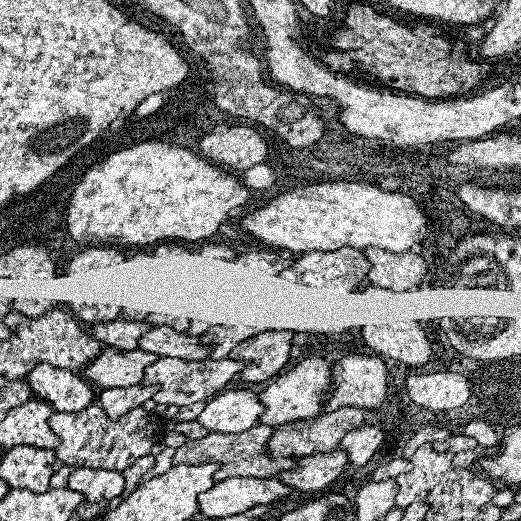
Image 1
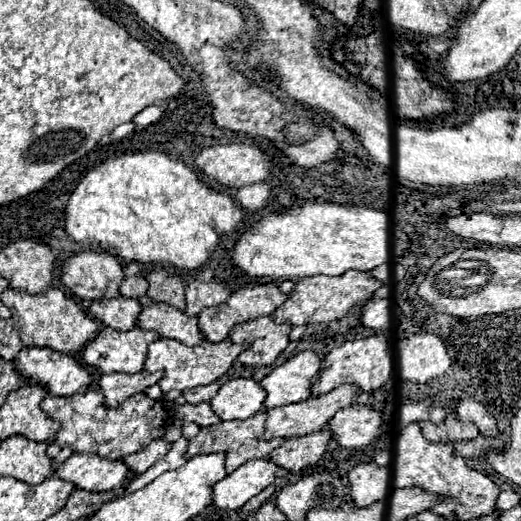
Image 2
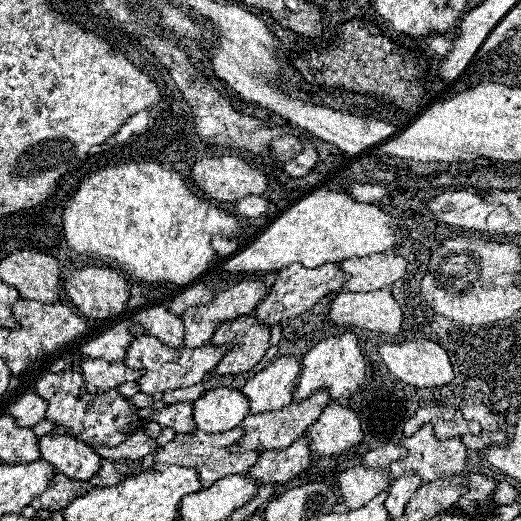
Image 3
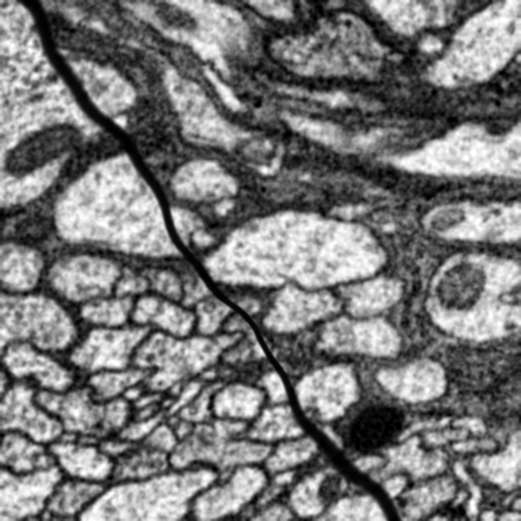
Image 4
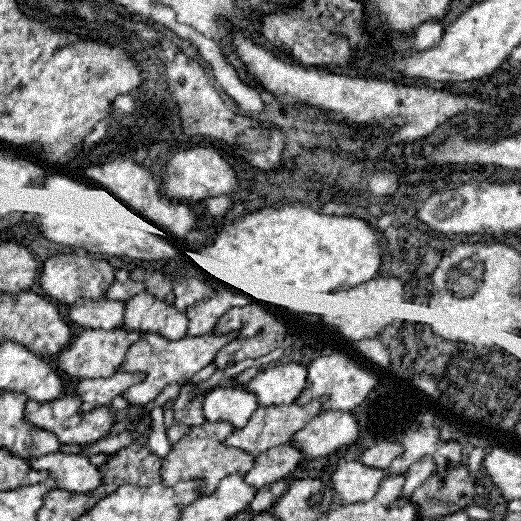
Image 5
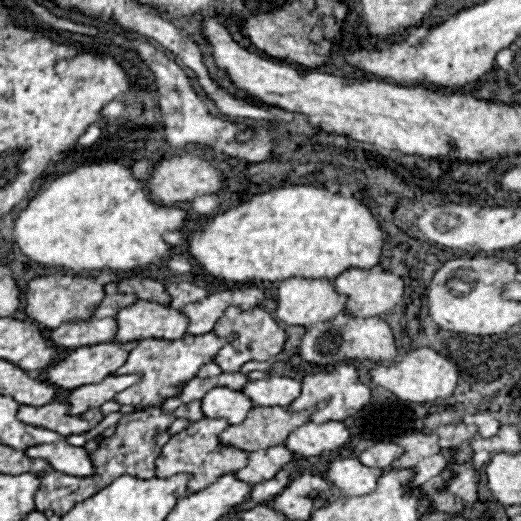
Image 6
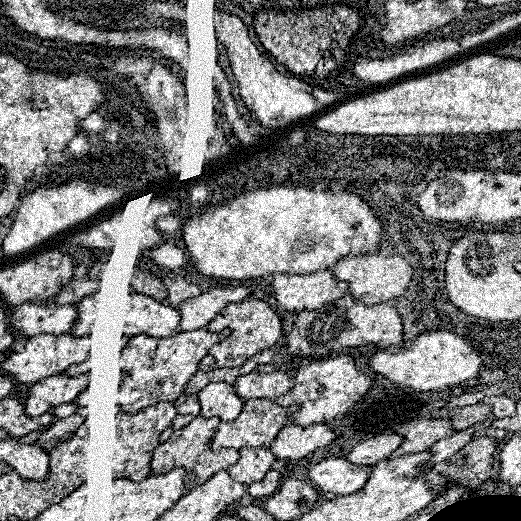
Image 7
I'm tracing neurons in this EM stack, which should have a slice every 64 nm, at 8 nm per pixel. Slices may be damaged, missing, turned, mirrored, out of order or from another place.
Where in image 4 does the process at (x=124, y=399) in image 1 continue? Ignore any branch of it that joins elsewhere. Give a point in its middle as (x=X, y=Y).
(x=106, y=385)

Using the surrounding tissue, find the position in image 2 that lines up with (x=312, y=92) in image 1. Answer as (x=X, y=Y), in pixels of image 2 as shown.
(x=345, y=110)

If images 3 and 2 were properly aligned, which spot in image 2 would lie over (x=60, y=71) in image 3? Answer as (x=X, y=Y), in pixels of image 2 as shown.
(x=72, y=64)

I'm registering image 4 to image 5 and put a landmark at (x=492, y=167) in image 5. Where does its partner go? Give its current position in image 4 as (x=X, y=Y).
(x=489, y=180)

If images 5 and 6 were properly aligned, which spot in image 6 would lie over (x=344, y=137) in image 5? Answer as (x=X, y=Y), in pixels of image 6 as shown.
(x=349, y=129)

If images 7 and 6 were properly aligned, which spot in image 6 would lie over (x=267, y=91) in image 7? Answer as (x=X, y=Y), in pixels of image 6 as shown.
(x=239, y=73)

